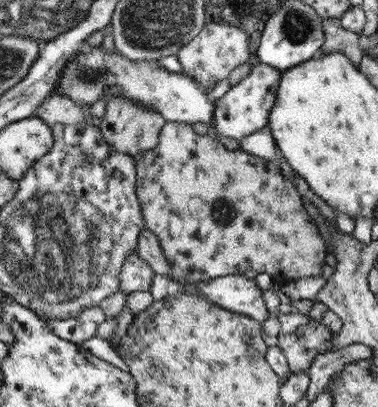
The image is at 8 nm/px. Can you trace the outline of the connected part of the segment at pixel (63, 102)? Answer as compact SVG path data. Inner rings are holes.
M52 93L48 95L38 107L36 114L40 116L43 122L51 127L58 124L62 126L71 126L84 122L87 118L86 110L74 102L64 93Z

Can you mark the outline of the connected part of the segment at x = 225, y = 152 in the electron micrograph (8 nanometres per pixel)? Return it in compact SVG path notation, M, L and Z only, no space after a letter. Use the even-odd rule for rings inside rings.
M167 123L158 136L158 144L152 150L140 153L140 158L135 160L136 164L136 195L142 208L142 216L148 229L156 237L162 253L170 261L170 277L188 286L194 286L198 281L207 281L226 275L242 275L246 270L256 270L256 272L266 272L270 276L278 273L284 278L296 279L303 276L320 276L324 265L326 265L326 254L328 252L324 240L320 236L319 229L310 214L304 208L301 195L298 193L296 185L281 173L281 169L274 160L262 158L240 149L228 150L221 142L214 140L212 136L200 136L194 132L192 125L187 123Z

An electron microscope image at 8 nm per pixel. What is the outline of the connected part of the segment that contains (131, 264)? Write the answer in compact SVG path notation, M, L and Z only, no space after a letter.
M136 253L130 254L124 260L122 272L118 276L120 279L120 290L127 294L149 291L154 274L154 269L144 259L140 258Z

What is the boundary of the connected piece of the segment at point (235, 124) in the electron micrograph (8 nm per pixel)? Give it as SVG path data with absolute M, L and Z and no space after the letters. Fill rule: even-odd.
M259 60L251 67L250 72L238 84L231 86L220 99L214 100L212 130L218 136L240 140L269 124L269 116L276 100L281 70Z

